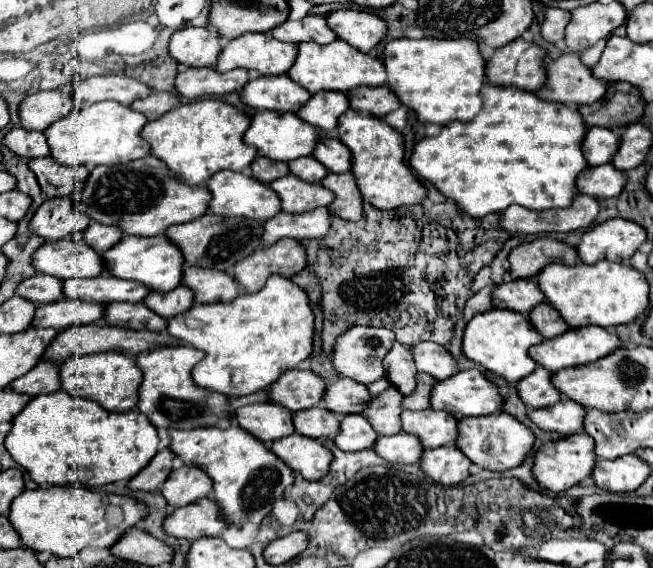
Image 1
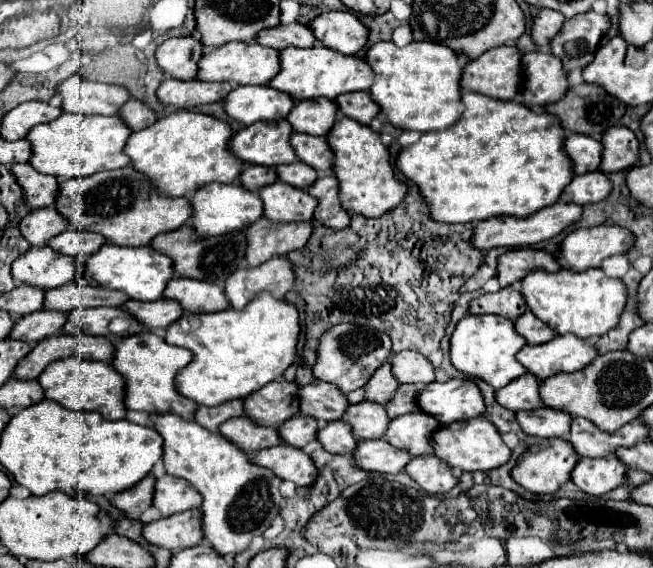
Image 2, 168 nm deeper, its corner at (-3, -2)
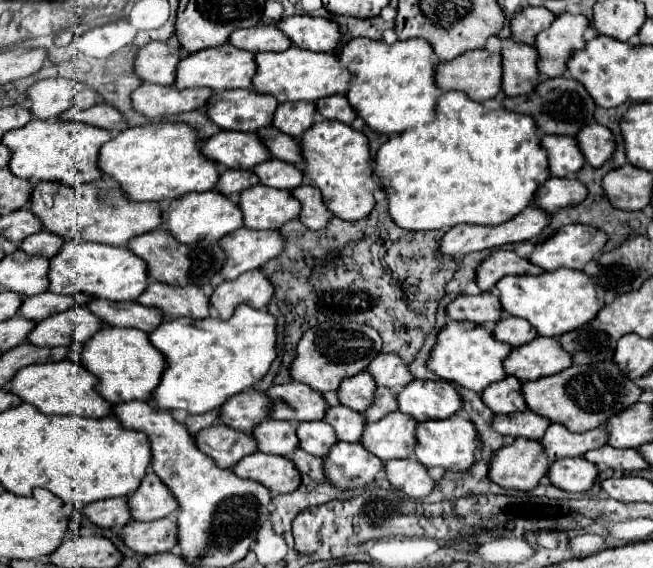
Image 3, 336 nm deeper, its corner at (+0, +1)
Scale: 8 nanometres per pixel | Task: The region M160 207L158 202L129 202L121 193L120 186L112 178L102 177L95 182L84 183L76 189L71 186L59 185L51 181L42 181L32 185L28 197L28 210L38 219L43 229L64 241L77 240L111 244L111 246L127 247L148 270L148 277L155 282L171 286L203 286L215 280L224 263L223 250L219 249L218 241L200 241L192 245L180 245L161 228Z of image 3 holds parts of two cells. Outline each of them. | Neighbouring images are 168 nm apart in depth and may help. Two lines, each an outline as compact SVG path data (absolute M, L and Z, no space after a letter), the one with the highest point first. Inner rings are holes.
M102 177L95 182L84 183L76 189L51 181L32 185L28 197L28 210L38 219L43 229L64 241L77 240L126 247L136 236L161 228L158 202L129 202L120 186L112 178Z
M156 229L136 236L129 240L126 247L144 262L148 270L148 277L155 282L162 282L171 286L203 286L215 280L224 263L223 250L219 249L218 241L200 241L192 245L180 245L164 231Z

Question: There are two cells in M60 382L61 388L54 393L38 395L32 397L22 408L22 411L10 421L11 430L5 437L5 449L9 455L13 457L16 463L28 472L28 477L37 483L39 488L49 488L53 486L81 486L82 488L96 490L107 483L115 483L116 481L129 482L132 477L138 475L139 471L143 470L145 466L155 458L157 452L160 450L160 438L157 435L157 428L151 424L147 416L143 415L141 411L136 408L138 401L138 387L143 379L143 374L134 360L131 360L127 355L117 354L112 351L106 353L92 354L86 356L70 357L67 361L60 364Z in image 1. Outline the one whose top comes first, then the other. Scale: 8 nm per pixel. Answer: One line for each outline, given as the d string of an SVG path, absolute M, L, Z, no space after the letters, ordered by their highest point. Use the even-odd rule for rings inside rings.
M112 351L86 356L70 357L60 364L61 388L75 399L91 399L106 409L115 413L126 413L136 408L138 387L143 374L134 360L127 355Z
M64 389L32 397L22 411L10 421L11 430L5 437L5 449L16 463L28 472L39 488L81 486L96 490L107 483L129 482L155 458L160 450L157 428L137 408L126 413L106 411L91 399L75 399Z

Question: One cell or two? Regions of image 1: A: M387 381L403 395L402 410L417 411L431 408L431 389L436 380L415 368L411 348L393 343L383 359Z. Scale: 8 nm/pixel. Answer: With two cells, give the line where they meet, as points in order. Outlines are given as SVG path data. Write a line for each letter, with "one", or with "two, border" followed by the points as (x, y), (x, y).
A: two, border (418, 372), (415, 376), (414, 388), (409, 394), (403, 396)

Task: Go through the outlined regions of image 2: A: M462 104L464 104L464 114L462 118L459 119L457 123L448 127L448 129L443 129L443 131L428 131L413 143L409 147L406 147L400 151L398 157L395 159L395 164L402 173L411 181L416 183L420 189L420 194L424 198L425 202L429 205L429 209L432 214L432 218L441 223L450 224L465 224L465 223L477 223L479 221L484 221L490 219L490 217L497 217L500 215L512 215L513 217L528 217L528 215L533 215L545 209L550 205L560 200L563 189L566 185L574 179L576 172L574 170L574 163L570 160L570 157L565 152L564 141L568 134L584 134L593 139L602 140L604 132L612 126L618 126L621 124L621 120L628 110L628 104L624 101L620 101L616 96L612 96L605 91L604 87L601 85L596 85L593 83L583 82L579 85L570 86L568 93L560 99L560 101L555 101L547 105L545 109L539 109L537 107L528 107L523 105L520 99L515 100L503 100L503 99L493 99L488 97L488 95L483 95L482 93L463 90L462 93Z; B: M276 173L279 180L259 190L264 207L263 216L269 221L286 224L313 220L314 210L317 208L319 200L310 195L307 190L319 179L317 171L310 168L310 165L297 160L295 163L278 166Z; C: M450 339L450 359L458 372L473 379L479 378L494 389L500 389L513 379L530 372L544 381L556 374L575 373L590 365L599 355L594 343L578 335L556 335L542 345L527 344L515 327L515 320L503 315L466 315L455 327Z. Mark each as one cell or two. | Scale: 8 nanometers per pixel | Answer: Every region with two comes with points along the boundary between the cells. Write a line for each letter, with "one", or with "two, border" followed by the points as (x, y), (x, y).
A: two, border (544, 110), (551, 112), (568, 133)
B: two, border (279, 180), (293, 185), (306, 190)
C: two, border (527, 344), (516, 356), (517, 360), (527, 371)

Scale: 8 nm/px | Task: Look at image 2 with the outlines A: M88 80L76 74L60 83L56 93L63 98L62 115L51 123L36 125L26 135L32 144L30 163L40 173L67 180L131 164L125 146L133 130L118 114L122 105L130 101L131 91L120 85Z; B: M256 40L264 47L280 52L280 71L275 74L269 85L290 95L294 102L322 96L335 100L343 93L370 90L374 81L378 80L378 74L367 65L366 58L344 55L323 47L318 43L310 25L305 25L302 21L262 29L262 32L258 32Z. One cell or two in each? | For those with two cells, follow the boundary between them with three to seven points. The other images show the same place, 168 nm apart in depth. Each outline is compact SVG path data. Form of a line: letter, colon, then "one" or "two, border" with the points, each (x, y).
A: two, border (63, 112), (90, 114), (117, 114)
B: two, border (317, 42), (314, 46), (289, 46), (279, 51)

